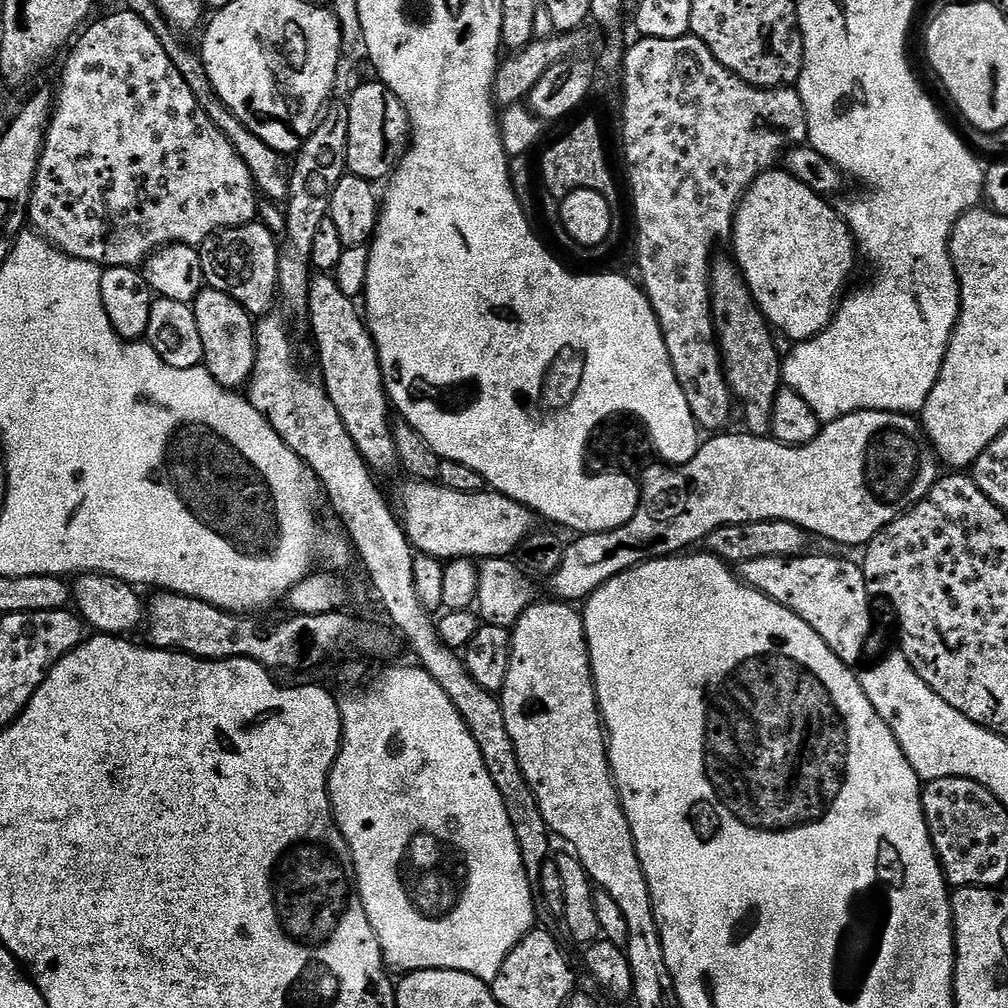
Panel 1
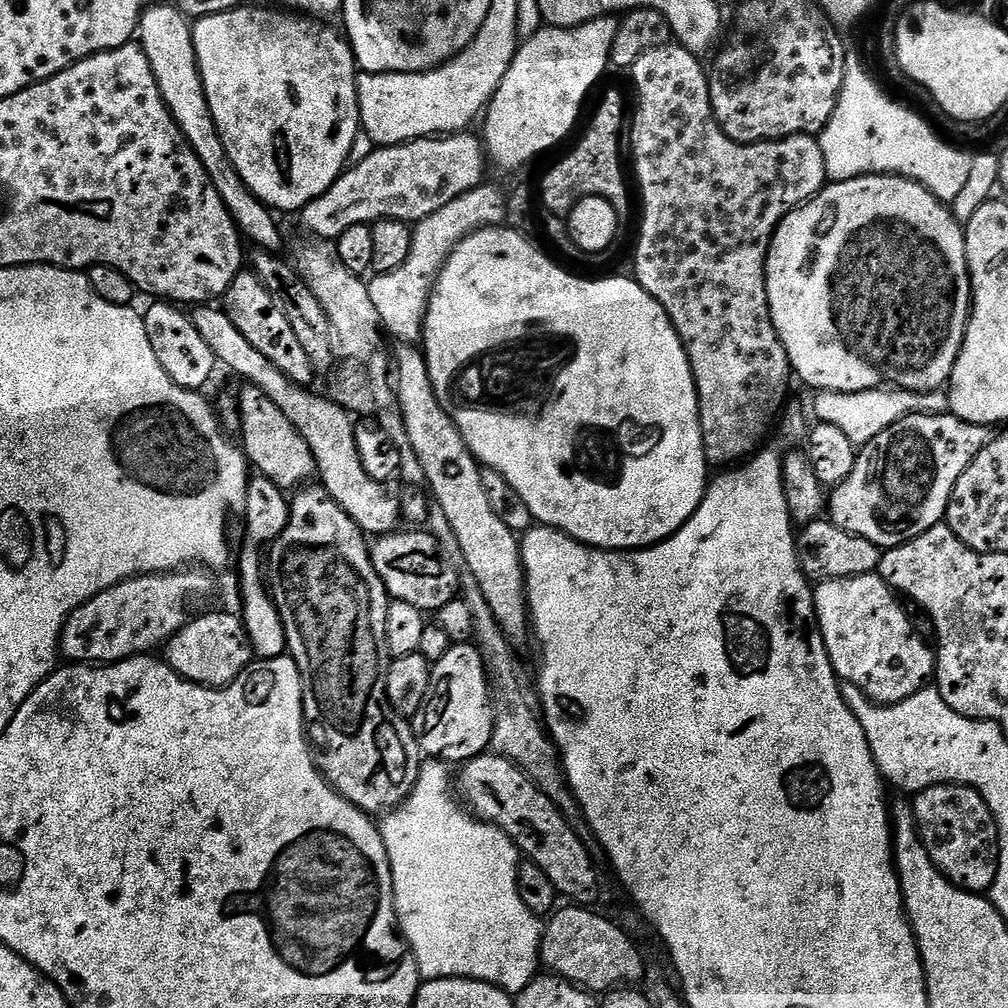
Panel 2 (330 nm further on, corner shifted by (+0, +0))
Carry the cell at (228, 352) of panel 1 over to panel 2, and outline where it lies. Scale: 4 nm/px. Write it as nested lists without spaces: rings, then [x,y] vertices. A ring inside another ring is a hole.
[[[244,386],[238,395],[238,407],[240,410],[240,427],[238,435],[244,439],[242,451],[251,467],[259,475],[272,480],[280,489],[297,489],[303,482],[317,475],[314,454],[310,446],[302,438],[299,430],[270,402],[270,398],[264,396],[262,390],[251,386]]]

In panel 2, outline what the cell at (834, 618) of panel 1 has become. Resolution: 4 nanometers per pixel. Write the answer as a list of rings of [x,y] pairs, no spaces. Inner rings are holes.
[[[873,574],[870,576],[847,576],[846,578],[834,578],[833,580],[822,580],[815,585],[814,599],[816,601],[816,620],[820,623],[820,633],[824,639],[824,645],[828,651],[828,657],[832,663],[832,669],[835,670],[837,677],[844,684],[853,684],[866,694],[875,704],[897,704],[906,698],[915,694],[918,689],[925,687],[933,679],[934,669],[936,667],[936,658],[931,647],[924,645],[924,640],[918,633],[912,629],[912,620],[904,613],[904,608],[899,604],[897,593],[890,587],[881,576]]]

